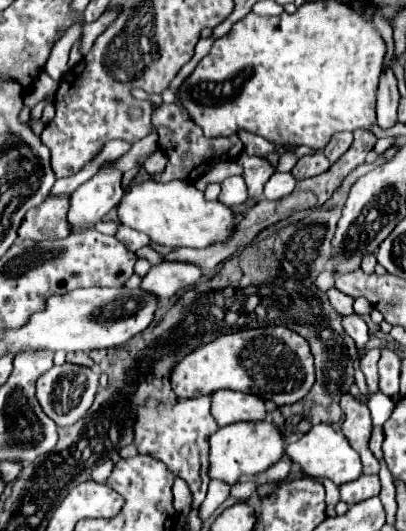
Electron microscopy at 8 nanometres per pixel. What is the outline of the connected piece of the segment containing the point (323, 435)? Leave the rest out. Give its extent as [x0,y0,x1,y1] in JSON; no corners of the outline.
[287,424,363,484]

